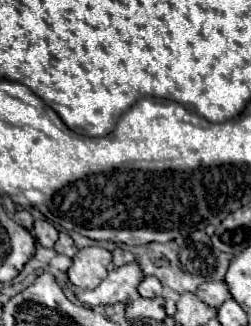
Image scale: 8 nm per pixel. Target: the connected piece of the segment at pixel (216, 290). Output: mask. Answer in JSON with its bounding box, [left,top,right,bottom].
[196,282,230,308]

